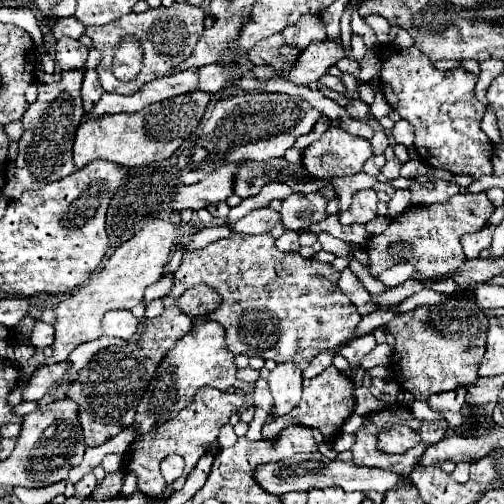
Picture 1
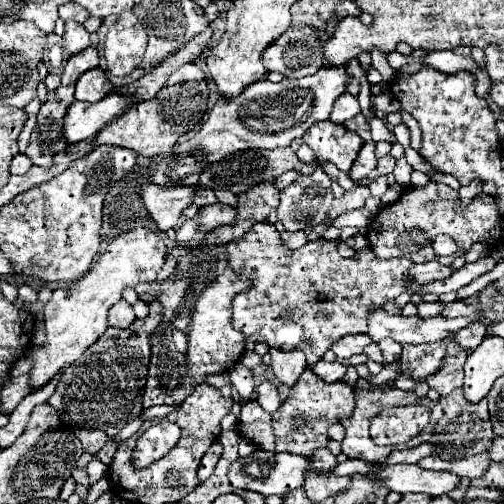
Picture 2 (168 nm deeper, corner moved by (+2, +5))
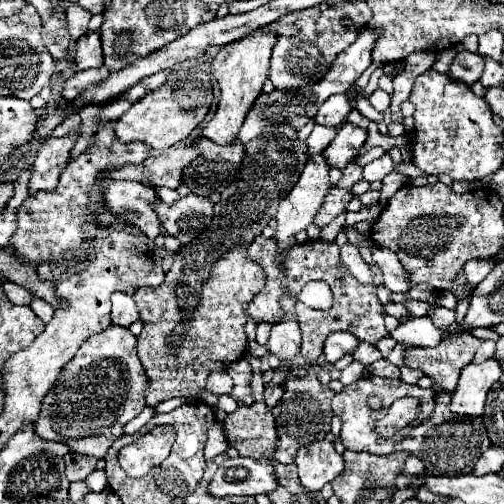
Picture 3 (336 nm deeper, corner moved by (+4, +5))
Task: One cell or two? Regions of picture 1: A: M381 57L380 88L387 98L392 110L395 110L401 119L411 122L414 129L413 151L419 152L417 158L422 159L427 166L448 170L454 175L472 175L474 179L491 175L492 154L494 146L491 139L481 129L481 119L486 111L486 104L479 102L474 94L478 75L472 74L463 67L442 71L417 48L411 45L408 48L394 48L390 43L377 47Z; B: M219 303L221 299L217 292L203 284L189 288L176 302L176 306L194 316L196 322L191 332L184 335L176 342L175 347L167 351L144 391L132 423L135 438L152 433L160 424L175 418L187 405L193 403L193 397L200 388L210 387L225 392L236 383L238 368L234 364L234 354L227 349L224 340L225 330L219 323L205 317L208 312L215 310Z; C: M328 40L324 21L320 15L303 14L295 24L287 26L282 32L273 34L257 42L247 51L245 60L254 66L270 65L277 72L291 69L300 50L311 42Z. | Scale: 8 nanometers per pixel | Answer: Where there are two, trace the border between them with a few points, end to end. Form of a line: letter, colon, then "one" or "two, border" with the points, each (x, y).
A: one
B: one
C: two, border (280, 33), (288, 45), (300, 49)

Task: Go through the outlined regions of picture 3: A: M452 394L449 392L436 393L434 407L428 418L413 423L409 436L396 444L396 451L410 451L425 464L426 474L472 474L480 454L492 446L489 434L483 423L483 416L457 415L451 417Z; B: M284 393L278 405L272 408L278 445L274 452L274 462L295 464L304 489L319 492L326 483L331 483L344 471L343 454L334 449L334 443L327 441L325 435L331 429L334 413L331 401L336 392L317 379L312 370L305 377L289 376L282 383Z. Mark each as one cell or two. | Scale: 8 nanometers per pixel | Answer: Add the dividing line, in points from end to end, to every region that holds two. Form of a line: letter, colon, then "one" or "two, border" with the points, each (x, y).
A: one
B: two, border (323, 438), (301, 446), (294, 457), (294, 463)

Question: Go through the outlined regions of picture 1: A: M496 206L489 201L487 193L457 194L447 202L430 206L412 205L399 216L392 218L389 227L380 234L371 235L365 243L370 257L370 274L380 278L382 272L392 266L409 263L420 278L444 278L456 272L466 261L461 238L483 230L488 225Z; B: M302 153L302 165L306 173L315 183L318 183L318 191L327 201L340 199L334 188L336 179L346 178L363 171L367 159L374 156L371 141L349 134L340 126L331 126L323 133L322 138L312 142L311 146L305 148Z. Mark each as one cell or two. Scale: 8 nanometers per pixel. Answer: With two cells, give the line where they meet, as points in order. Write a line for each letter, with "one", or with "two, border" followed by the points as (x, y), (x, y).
A: one
B: one

